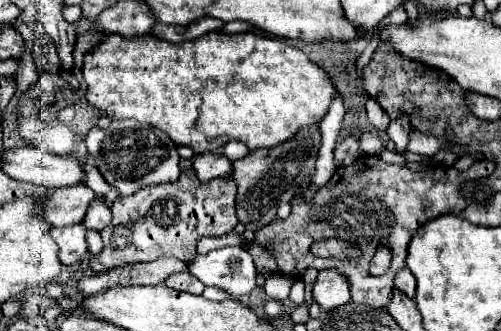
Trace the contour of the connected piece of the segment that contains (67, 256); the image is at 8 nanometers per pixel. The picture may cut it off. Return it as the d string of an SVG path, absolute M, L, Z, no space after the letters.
M82 223L68 227L52 227L50 235L58 245L58 257L64 265L78 263L88 253L86 227Z

